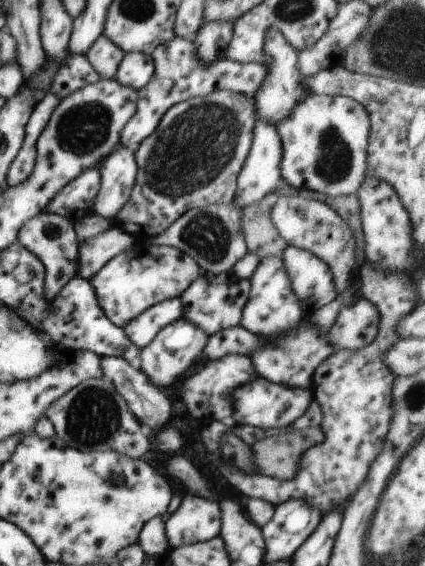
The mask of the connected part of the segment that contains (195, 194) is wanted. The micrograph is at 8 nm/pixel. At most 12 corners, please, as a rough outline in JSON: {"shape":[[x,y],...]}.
{"shape":[[255,99],[173,104],[135,152],[114,218],[154,238],[234,202]]}

